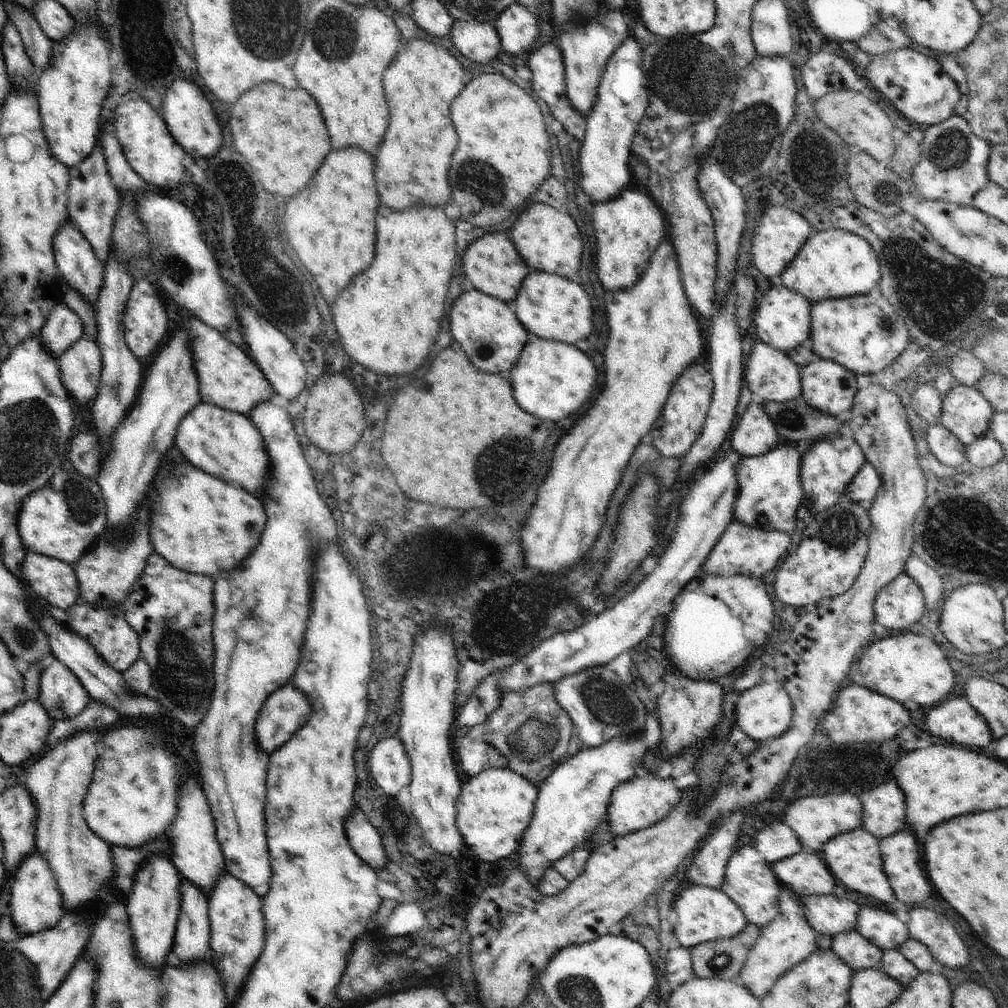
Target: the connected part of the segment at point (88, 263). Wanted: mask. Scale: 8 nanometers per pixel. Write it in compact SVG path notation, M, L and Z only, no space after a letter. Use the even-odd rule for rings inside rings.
M66 222L60 232L54 236L52 240L52 250L54 250L54 258L58 270L58 274L63 277L65 283L80 296L84 298L90 305L96 309L98 298L100 298L100 290L104 282L104 265L98 256L96 256L92 245L80 234L78 228L74 228L72 222Z

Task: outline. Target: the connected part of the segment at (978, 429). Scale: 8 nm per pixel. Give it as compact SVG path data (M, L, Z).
M958 385L943 397L940 422L968 446L986 435L994 414L994 407L976 387Z

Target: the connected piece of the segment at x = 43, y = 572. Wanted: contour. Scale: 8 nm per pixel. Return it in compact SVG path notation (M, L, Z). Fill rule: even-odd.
M26 551L20 570L25 584L47 604L68 610L70 606L80 602L78 579L72 565L44 554Z

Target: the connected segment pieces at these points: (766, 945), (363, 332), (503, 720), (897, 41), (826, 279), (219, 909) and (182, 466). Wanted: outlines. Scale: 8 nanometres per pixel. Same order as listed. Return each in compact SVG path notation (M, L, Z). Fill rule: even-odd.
M782 889L779 916L774 918L770 924L761 927L757 941L748 954L746 964L733 981L749 990L754 998L762 1000L762 997L766 996L778 982L778 978L782 978L788 970L792 970L818 948L816 943L818 937L814 928L808 924L800 901L792 892Z
M380 206L376 216L376 238L376 258L370 270L354 278L354 282L350 282L350 286L338 296L332 306L332 318L340 334L342 348L350 360L378 374L404 376L422 366L440 334L448 282L452 280L454 268L454 222L444 216L442 208L418 206L404 212L392 212L386 210L386 206Z
M544 682L525 691L504 692L490 718L470 728L466 736L454 739L461 774L471 777L490 768L510 769L531 781L546 767L559 764L568 752L575 726L556 702L552 686L553 683Z
M880 21L878 24L874 24L870 32L856 42L857 48L871 55L908 49L912 43L905 29L900 28L892 21Z
M834 229L812 234L800 248L798 256L790 262L776 281L792 292L802 294L813 304L821 300L871 294L870 290L878 284L878 280L878 258L872 246L856 234Z
M224 872L220 880L214 884L214 890L210 892L208 902L211 926L210 962L218 966L218 972L226 982L228 1002L232 1002L242 986L242 980L246 980L246 974L258 960L258 954L264 946L262 898L256 896L250 886L246 886L244 882ZM236 942L252 942L252 946L234 946Z
M174 460L172 466L164 466L156 480L156 490L152 492L152 512L150 512L150 542L156 552L170 562L170 566L189 573L211 576L213 579L220 572L230 572L250 550L258 544L260 534L266 524L266 514L258 498L248 494L242 488L226 484L224 480L206 474L204 470L192 466L188 460Z

